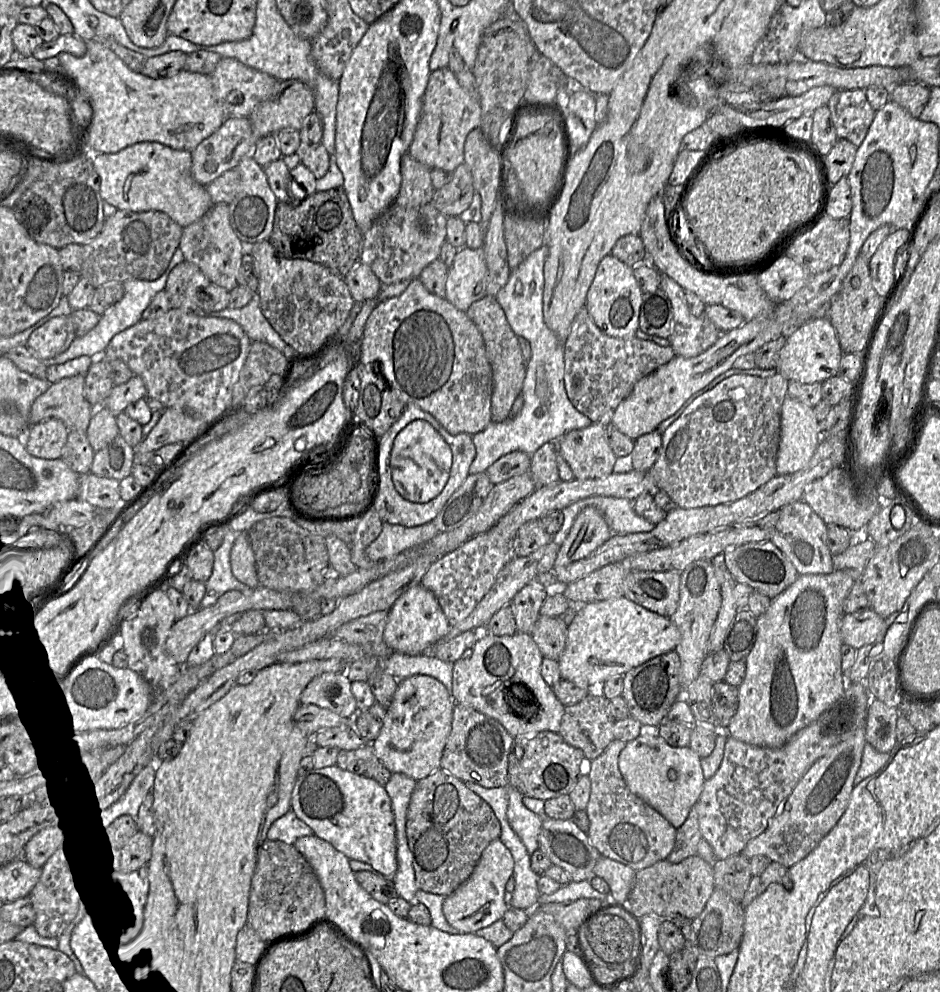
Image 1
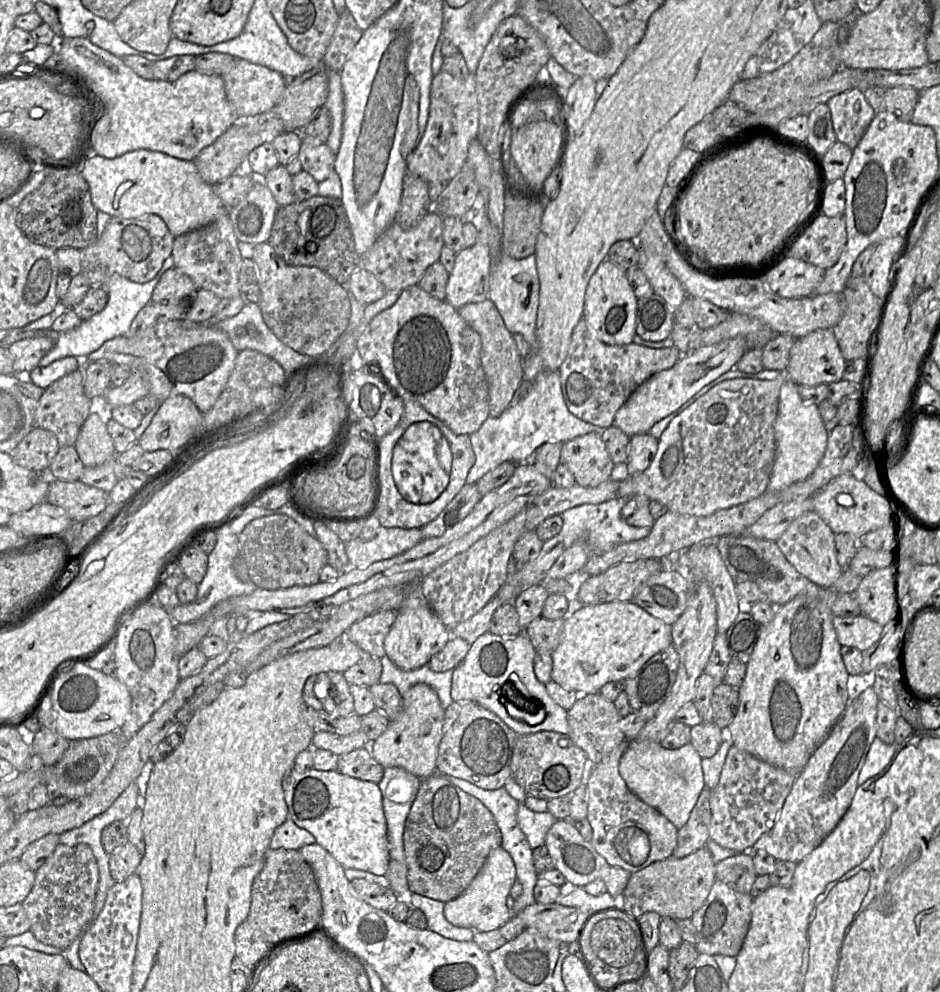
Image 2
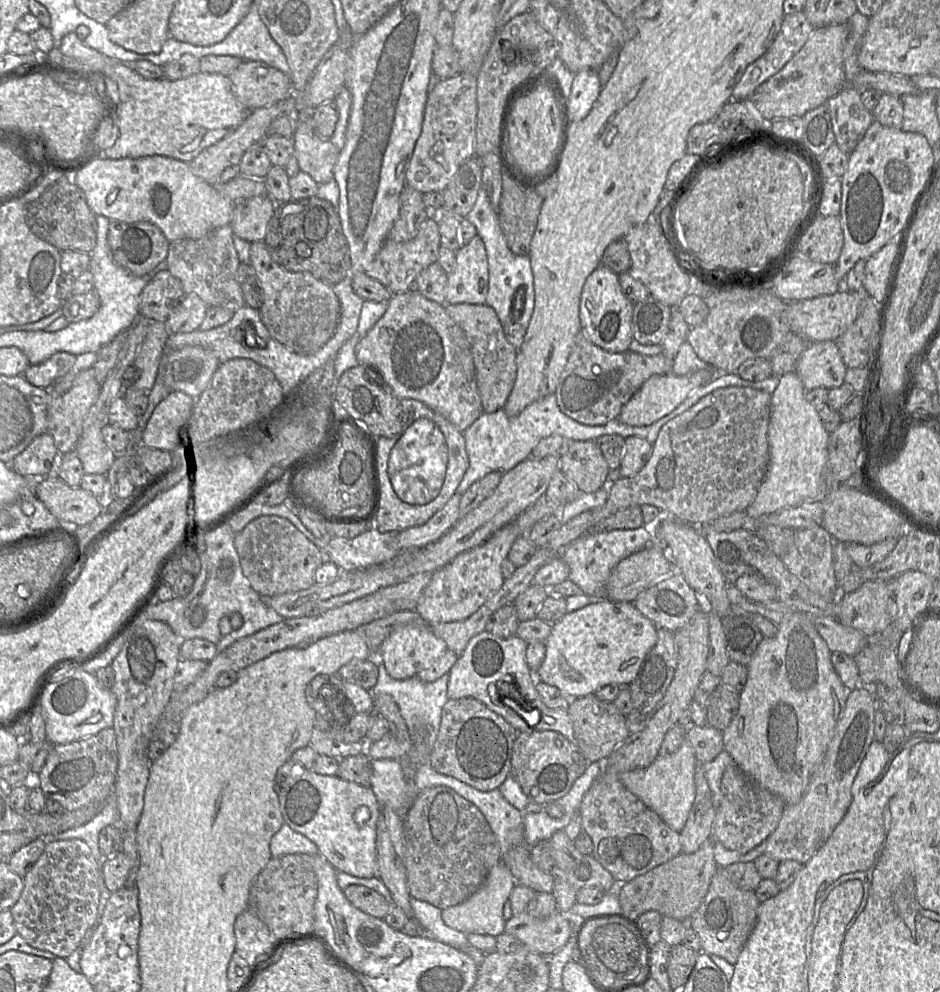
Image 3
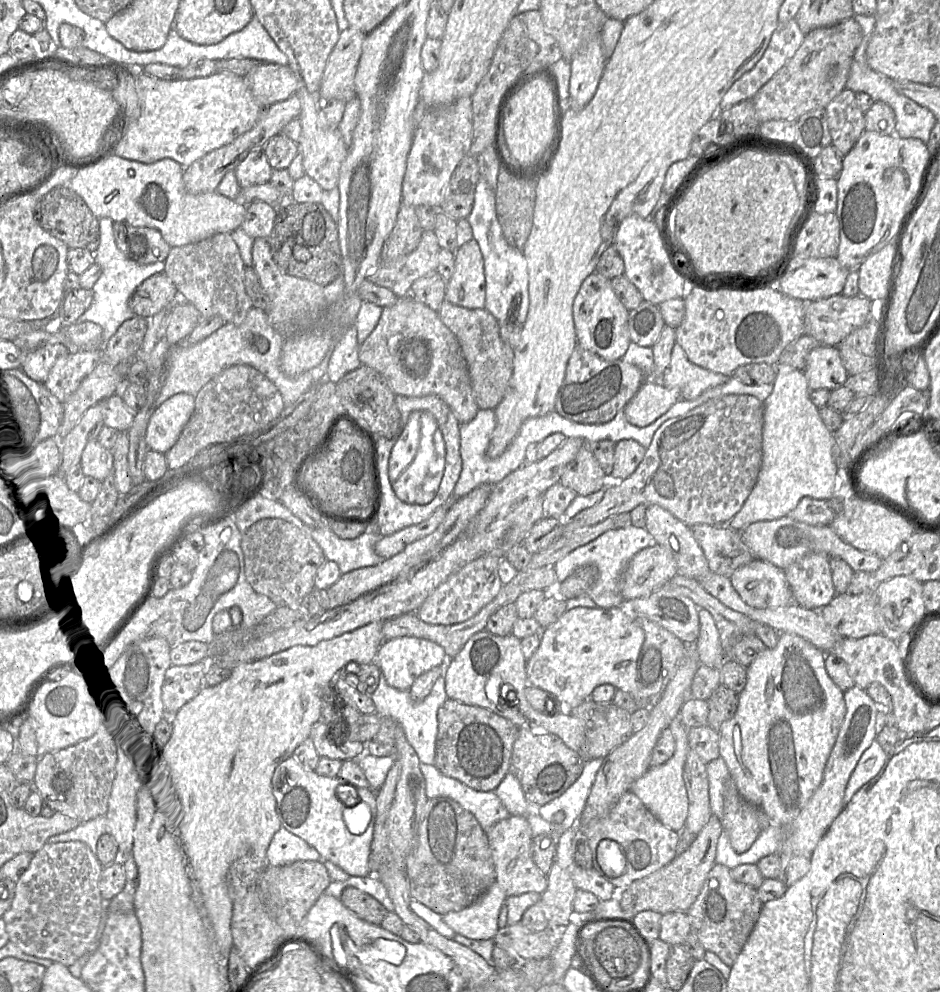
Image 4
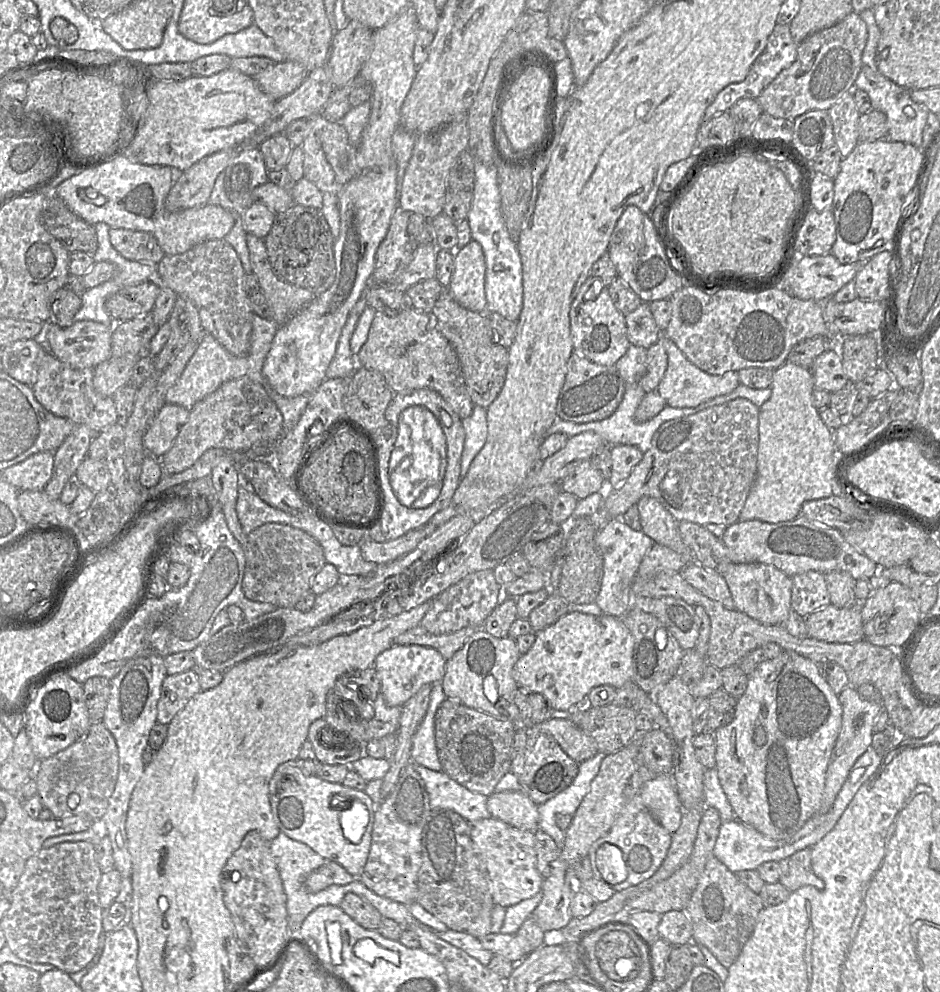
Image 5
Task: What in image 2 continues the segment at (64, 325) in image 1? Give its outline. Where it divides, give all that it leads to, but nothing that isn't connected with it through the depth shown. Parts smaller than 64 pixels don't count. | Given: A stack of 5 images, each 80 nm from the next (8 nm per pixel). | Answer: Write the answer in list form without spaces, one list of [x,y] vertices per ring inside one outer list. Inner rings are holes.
[[[51,329],[37,333],[35,337],[23,339],[8,347],[13,359],[13,375],[27,375],[38,367],[40,360],[53,348],[59,334]]]

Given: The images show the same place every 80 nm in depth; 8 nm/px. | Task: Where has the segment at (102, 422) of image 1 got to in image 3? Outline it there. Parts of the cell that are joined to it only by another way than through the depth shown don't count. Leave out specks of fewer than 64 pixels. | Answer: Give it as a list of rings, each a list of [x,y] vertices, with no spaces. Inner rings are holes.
[[[98,425],[83,428],[75,452],[84,474],[106,474],[115,459],[115,453],[105,443]]]

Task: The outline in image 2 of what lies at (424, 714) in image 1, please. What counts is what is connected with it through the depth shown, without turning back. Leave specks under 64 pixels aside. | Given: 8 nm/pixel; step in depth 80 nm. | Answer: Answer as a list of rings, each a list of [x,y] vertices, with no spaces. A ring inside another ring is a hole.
[[[425,683],[412,686],[403,696],[400,714],[389,722],[385,732],[370,744],[375,760],[384,768],[400,767],[420,779],[437,774],[436,759],[443,736],[445,709],[436,691]]]

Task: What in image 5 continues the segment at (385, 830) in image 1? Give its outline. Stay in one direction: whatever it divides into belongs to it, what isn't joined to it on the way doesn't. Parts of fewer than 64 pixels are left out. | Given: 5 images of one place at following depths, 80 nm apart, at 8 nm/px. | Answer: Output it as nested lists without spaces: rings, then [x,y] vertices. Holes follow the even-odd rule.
[[[297,759],[278,766],[269,783],[269,799],[274,821],[281,832],[360,877],[369,856],[378,806],[365,791],[342,782],[325,781],[318,775],[305,775]]]

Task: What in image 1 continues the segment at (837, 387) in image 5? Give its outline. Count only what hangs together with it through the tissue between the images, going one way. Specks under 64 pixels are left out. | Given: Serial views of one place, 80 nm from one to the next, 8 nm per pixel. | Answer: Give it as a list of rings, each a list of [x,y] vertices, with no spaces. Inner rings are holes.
[[[814,317],[792,331],[780,351],[777,373],[789,381],[803,384],[822,383],[838,375],[843,352],[836,331],[828,317]]]

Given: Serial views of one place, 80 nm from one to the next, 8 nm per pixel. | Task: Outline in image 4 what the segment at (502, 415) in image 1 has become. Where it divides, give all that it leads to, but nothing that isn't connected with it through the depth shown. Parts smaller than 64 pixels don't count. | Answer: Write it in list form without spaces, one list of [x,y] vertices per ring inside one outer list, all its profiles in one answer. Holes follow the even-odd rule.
[[[446,300],[441,304],[438,315],[459,342],[479,409],[494,410],[507,391],[514,357],[514,348],[501,338],[497,319],[485,308],[468,309]]]

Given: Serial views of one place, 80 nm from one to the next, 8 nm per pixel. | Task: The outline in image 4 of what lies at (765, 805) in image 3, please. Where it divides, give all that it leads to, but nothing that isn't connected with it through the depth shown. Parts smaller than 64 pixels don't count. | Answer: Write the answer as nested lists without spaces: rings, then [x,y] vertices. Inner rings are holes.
[[[729,779],[726,783],[721,825],[735,852],[744,853],[770,825],[770,821],[761,809],[741,797],[734,782]]]

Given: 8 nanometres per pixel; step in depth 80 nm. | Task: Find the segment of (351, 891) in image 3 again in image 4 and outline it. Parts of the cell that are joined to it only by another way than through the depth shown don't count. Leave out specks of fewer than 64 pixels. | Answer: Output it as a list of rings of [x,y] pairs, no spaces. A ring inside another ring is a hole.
[[[347,887],[340,899],[356,916],[371,924],[381,925],[388,913],[377,899],[355,887]]]

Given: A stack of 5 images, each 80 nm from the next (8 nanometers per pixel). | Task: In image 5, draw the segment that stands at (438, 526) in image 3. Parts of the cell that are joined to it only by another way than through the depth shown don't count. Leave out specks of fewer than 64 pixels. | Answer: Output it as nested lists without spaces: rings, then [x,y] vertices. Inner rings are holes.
[[[431,523],[412,529],[404,535],[385,542],[375,542],[369,538],[368,531],[358,543],[365,561],[378,565],[390,563],[414,550],[420,541],[431,535],[437,527]]]

